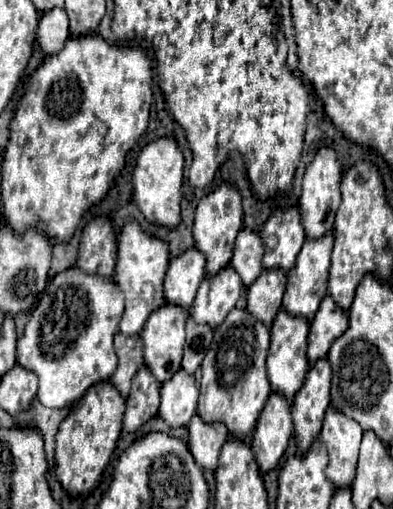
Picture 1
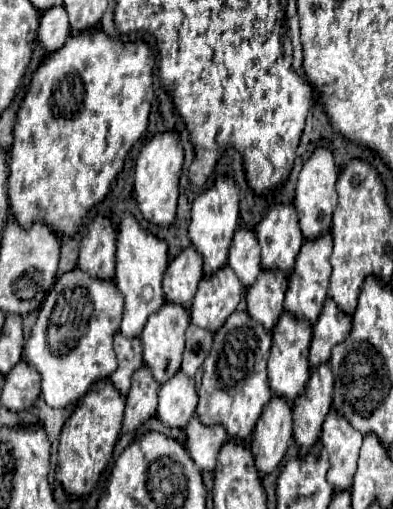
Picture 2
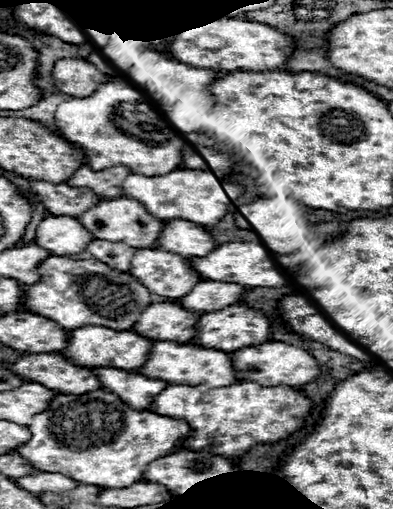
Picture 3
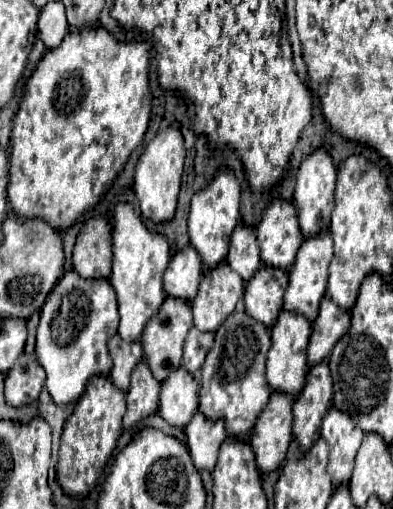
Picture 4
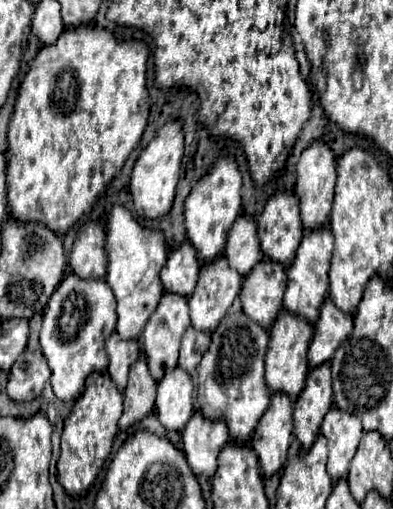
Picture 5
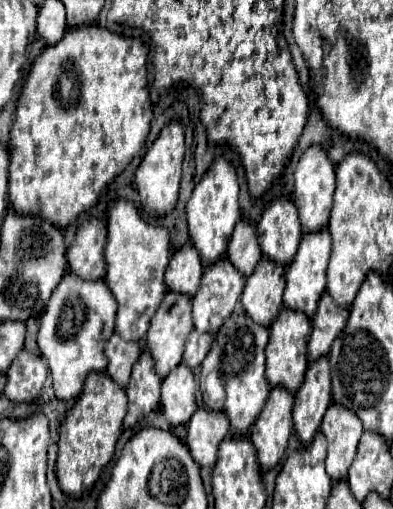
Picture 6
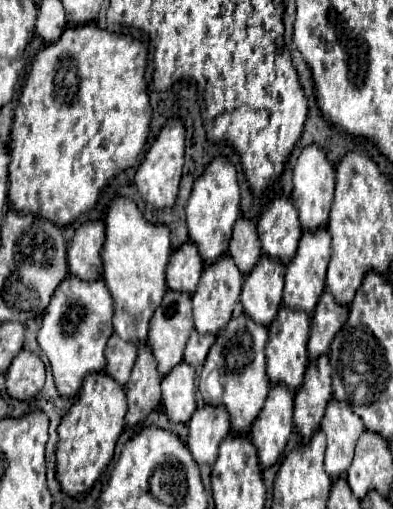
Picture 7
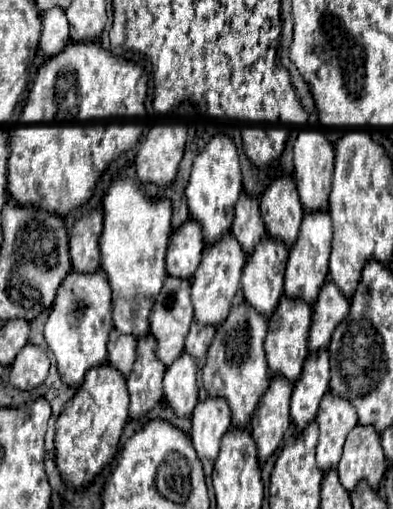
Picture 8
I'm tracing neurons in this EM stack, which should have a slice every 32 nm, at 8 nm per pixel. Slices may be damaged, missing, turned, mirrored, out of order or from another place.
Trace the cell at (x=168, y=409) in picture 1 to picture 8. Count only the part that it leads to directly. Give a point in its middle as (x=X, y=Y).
(x=181, y=383)

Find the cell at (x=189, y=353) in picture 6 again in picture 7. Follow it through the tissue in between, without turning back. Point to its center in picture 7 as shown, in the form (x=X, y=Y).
(x=197, y=347)

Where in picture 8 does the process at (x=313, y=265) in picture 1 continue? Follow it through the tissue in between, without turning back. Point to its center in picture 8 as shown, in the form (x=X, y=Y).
(x=308, y=264)

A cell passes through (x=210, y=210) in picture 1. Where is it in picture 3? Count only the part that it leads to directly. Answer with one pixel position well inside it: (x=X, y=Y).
(x=251, y=264)

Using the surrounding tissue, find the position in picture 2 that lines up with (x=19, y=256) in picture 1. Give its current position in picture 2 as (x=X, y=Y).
(x=27, y=254)

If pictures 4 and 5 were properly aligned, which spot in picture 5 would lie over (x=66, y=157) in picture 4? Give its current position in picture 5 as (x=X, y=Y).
(x=63, y=162)

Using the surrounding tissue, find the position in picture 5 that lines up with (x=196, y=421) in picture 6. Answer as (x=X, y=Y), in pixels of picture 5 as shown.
(x=193, y=426)

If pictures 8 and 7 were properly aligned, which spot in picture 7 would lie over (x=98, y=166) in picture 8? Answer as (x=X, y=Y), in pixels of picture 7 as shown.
(x=98, y=181)

